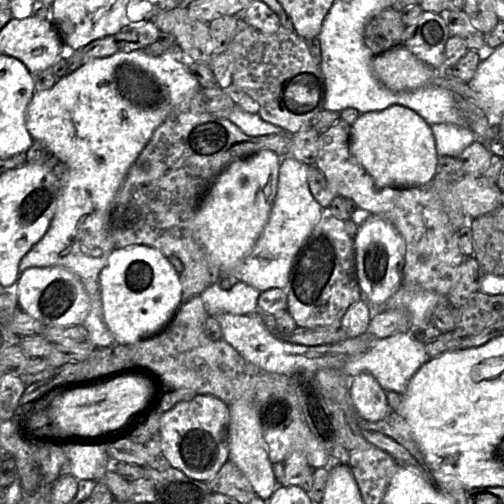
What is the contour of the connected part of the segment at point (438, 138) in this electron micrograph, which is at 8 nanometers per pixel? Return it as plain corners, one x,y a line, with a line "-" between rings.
438,123
431,125
439,156
449,155
459,158
462,151
476,141
474,132
464,126
451,123

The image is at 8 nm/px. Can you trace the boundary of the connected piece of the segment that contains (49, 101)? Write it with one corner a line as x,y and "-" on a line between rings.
119,50
109,57
95,58
90,60
75,71
68,73
63,78
58,79
50,90
34,92
34,95
27,107
26,128
28,132
34,141
43,142
53,153
53,155
66,165
67,183
59,197
54,217
47,232
20,260
19,274
23,273
26,269
31,267
53,266
62,266
75,273
82,281
90,299
89,311
84,322
82,323
82,326
84,326
84,328
87,330
89,342
94,347
107,347
110,346
111,343
111,337
109,336
103,322
103,307
99,285
100,272
105,266
109,256
115,250
113,239
108,227
110,207
115,199
117,192
122,186
130,167
150,140
154,130
172,114
179,114
186,111
189,108
192,98
200,90
203,89
198,80
190,72
188,64
178,61
168,54
163,54
161,56
151,56
148,55
144,50
135,50
132,52
123,52

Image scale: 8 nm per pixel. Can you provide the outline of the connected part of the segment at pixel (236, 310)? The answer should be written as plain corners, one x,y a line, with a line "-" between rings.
236,282
230,289
215,283
207,287
200,297
210,316
216,317
222,313
247,315
258,311
260,293
244,282

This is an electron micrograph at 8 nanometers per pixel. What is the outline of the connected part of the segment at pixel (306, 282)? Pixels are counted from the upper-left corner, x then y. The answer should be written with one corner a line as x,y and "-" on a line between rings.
329,208
322,209
320,220
299,251
286,286
287,310
300,328
315,329
324,326
339,326
348,308
361,299
362,293
356,277
354,236
347,230
345,221
338,219

